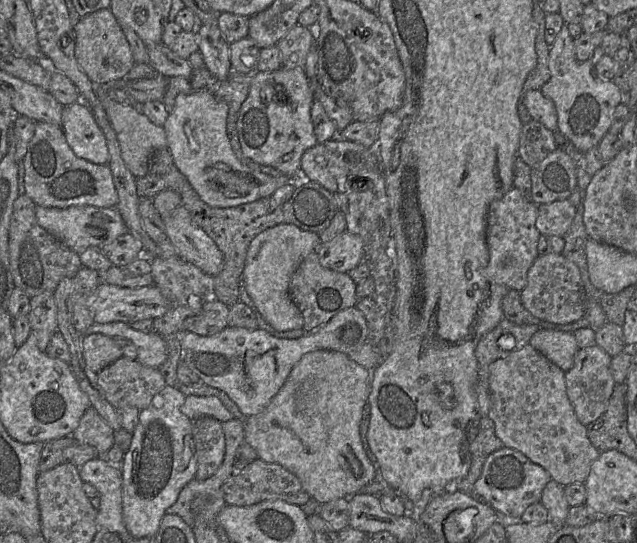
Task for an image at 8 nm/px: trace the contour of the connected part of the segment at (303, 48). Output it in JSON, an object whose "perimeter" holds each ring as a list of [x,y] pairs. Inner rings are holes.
{"perimeter":[[[296,24],[276,44],[281,52],[282,67],[303,67],[314,44],[313,28]]]}

